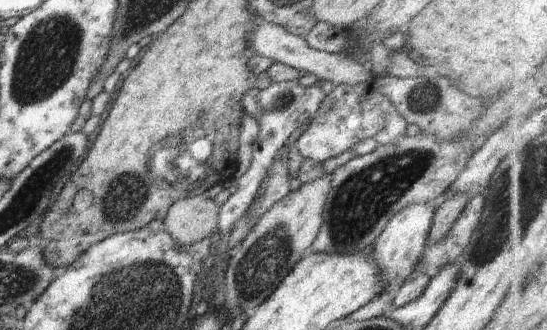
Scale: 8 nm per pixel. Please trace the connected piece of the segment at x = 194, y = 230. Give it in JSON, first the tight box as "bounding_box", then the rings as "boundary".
{"bounding_box":[163,195,219,246],"boundary":[[[205,195],[176,199],[163,220],[165,231],[184,246],[200,242],[218,226],[219,210],[214,199]]]}

